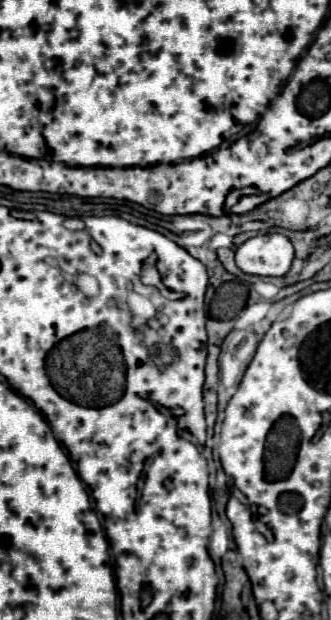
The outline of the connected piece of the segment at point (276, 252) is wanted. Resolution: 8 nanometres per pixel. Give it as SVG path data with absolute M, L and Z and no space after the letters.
M279 232L249 238L235 252L235 264L245 274L283 276L293 262L293 244Z

